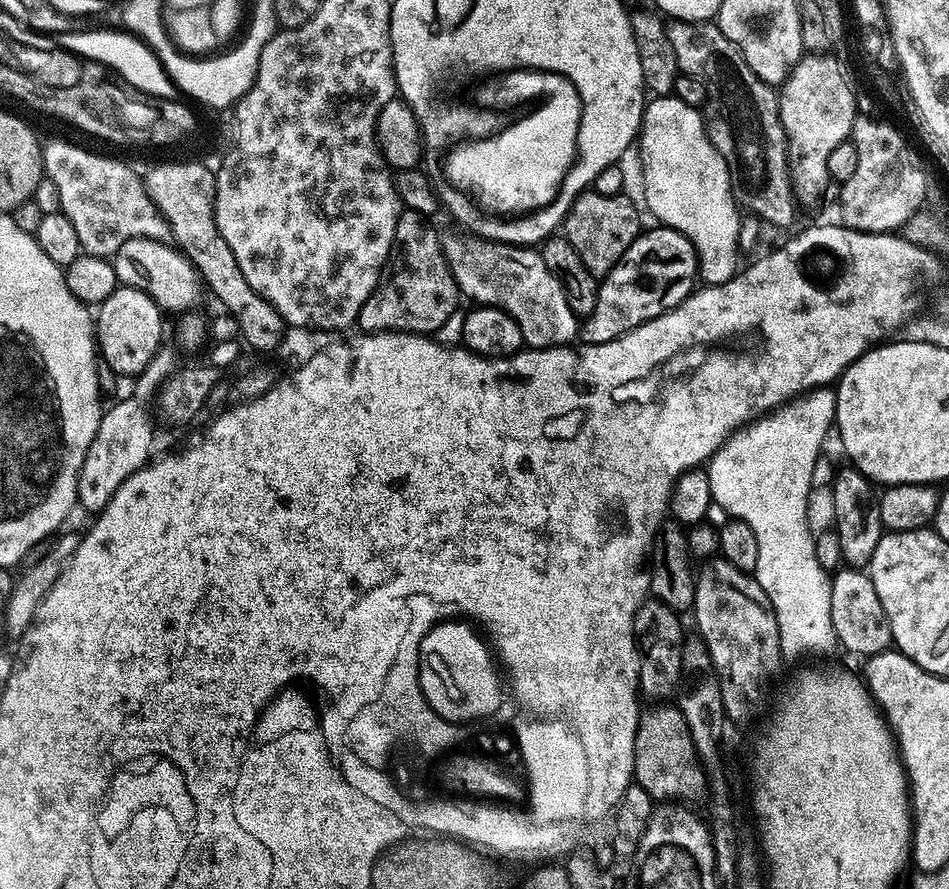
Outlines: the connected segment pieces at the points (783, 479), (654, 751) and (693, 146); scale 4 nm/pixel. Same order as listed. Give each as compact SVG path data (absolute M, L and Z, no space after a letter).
M828 386L814 388L735 432L706 464L713 505L728 512L724 514L731 519L746 522L746 526L754 530L754 538L758 538L758 562L754 575L758 586L766 590L766 598L770 598L770 606L778 622L780 655L785 661L800 660L803 656L828 656L838 648L830 618L832 576L816 557L816 540L808 525L808 495L812 492L812 475L820 460L820 447L828 431L833 431L835 422L835 391Z
M652 706L640 717L634 738L634 770L632 775L640 792L650 794L656 802L703 801L708 780L704 775L686 718L676 706Z
M660 94L649 99L644 106L644 122L640 125L638 149L640 148L640 176L644 179L643 207L652 211L653 221L663 227L678 230L696 248L698 276L705 285L724 284L737 275L736 256L740 252L738 234L742 212L732 191L732 179L726 162L708 137L701 109L686 106L674 94Z

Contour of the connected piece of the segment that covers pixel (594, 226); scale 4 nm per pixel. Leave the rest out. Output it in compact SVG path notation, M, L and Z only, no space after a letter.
M591 190L583 192L574 206L570 206L563 222L563 235L567 236L570 246L578 250L582 262L586 262L586 270L590 270L590 274L597 278L603 278L620 261L622 254L626 254L626 250L642 231L641 209L636 209L626 197L624 194L607 196Z

